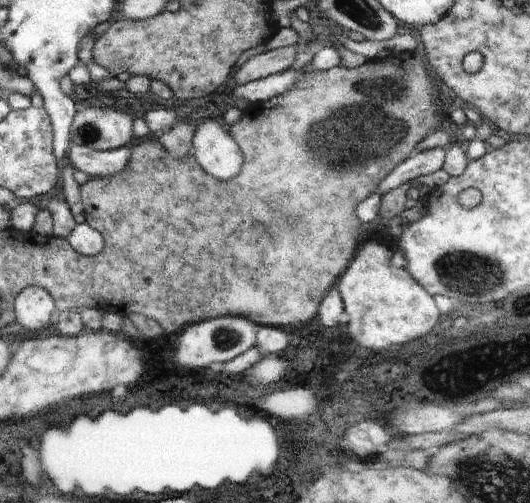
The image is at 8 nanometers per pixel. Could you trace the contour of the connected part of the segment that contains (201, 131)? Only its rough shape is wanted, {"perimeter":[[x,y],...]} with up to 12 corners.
{"perimeter":[[206,119],[195,129],[192,155],[226,182],[244,153],[226,125]]}

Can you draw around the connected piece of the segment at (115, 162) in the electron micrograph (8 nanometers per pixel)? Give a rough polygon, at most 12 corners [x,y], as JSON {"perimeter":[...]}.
{"perimeter":[[73,143],[68,159],[90,178],[121,173],[133,156],[129,146],[99,151]]}

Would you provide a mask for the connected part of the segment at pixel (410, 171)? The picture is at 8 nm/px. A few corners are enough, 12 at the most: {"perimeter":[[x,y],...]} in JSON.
{"perimeter":[[444,146],[408,157],[381,180],[387,193],[404,182],[442,169]]}

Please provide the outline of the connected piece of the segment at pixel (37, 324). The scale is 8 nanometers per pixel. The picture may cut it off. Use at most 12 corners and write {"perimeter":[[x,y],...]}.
{"perimeter":[[28,287],[17,298],[17,320],[28,330],[50,326],[57,300]]}

